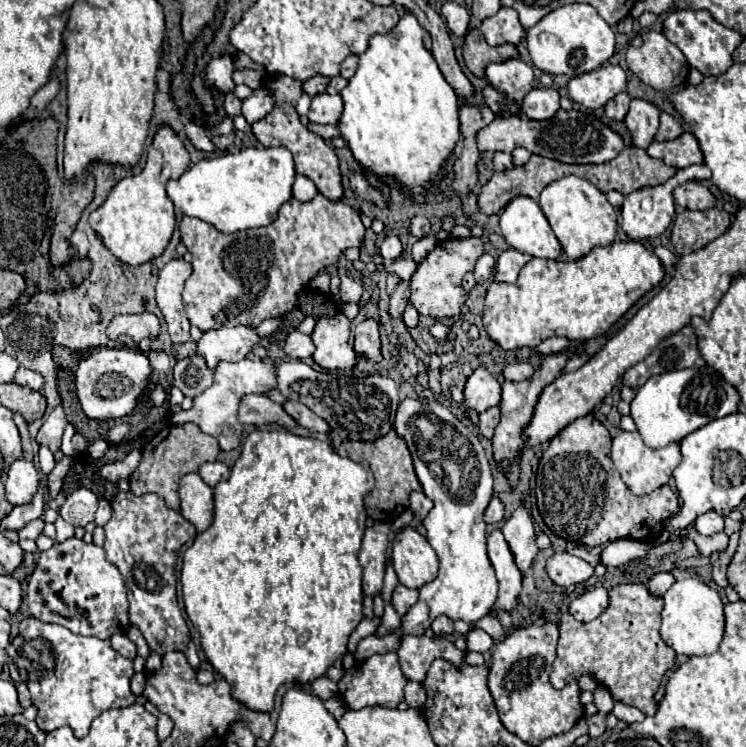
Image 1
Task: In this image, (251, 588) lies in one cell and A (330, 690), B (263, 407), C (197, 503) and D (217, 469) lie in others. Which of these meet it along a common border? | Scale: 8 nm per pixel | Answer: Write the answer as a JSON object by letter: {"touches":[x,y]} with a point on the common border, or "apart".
{"A":{"touches":[315,679]},"B":{"touches":[272,426]},"C":{"touches":[213,513]},"D":{"touches":[223,480]}}

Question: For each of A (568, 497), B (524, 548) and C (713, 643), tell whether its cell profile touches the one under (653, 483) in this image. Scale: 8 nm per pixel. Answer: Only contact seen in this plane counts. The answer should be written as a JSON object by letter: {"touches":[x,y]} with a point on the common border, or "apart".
{"A":{"touches":[622,478]},"B":"apart","C":"apart"}

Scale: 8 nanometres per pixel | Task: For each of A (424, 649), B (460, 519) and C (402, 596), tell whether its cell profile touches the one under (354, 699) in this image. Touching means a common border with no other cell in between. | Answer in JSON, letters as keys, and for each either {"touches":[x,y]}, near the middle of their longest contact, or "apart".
{"A":{"touches":[400,666]},"B":{"touches":[376,653]},"C":"apart"}

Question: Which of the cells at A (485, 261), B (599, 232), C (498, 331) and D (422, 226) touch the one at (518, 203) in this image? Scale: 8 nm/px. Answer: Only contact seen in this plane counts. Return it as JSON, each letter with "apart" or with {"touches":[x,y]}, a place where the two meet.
{"A":"apart","B":{"touches":[550,226]},"C":{"touches":[544,257]},"D":"apart"}

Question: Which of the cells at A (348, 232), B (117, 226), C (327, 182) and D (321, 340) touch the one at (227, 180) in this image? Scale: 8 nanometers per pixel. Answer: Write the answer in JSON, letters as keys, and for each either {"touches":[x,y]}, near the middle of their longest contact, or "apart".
{"A":{"touches":[238,230]},"B":{"touches":[166,192]},"C":{"touches":[286,149]},"D":"apart"}

